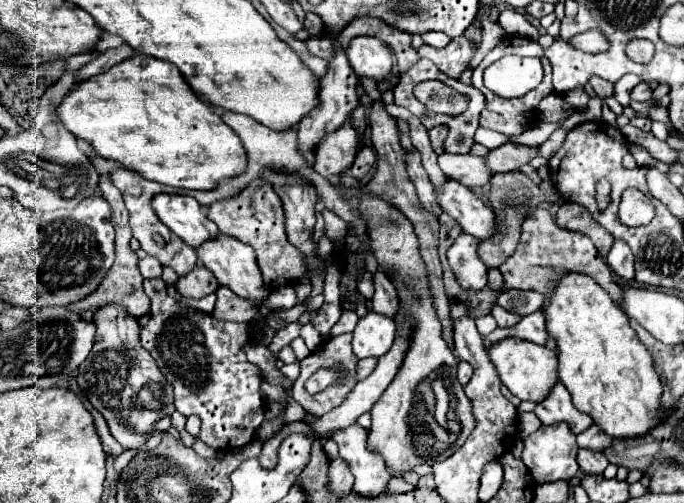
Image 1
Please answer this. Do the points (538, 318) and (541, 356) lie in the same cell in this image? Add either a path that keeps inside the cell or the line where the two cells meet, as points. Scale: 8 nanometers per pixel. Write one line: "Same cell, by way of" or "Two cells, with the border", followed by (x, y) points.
Two cells, with the border (485, 348), (507, 338), (523, 339), (536, 343), (536, 345), (546, 346)

